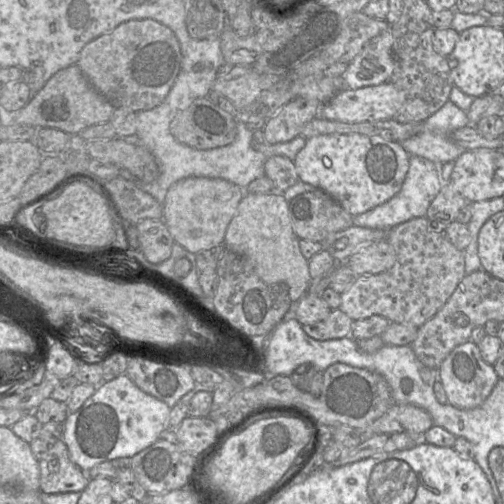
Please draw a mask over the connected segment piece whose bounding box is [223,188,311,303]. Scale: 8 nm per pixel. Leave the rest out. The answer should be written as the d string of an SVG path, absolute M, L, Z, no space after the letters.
M274 188L266 193L244 192L228 225L223 245L246 256L267 285L285 285L294 303L307 293L311 284L309 261L301 253L299 241L289 218L288 202L283 192Z

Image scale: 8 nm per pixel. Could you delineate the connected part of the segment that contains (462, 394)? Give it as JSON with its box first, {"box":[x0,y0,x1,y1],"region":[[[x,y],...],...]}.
{"box":[438,340,498,409],"region":[[[471,340],[455,347],[438,369],[438,381],[445,389],[448,403],[459,409],[473,409],[480,406],[498,380],[494,367],[483,360],[479,347]]]}

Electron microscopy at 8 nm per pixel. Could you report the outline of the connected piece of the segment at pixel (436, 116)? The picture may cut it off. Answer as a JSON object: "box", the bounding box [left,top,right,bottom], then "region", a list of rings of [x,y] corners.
{"box":[400,100,470,166],"region":[[[448,100],[423,122],[422,132],[400,144],[411,156],[426,158],[440,166],[454,162],[466,151],[450,139],[450,134],[468,125],[470,122],[466,112]]]}

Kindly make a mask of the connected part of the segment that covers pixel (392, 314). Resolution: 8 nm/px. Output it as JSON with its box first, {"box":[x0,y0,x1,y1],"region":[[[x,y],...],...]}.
{"box":[339,217,466,327],"region":[[[426,217],[413,218],[393,227],[387,232],[386,241],[394,248],[396,254],[393,267],[380,274],[358,276],[354,284],[341,294],[339,309],[353,321],[380,315],[391,323],[420,327],[442,308],[466,275],[464,252],[458,250],[445,233],[437,232]]]}

